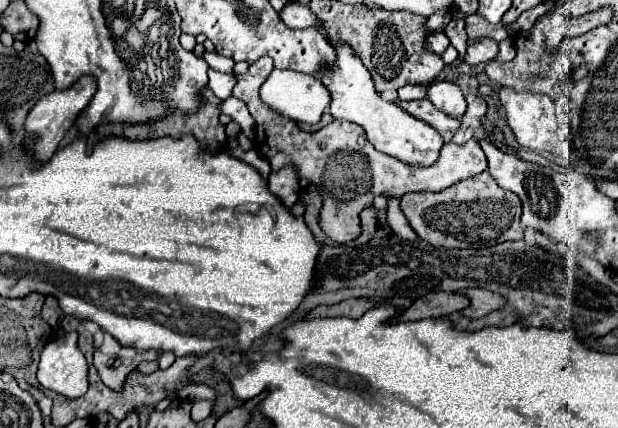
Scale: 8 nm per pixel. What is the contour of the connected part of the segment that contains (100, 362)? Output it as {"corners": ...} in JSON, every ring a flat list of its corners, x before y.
{"corners":[[153,349,148,351,137,351,134,359,126,359,122,355,104,355,102,351,94,351,94,367,98,369,98,375,106,387,112,391,122,391,124,381,132,367,136,367,140,362,146,359,157,360,159,352]]}

